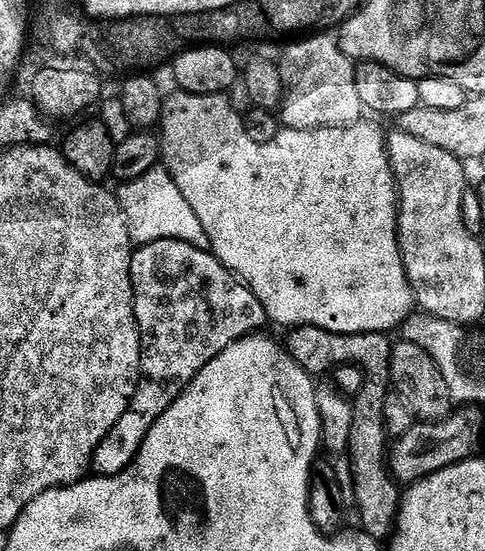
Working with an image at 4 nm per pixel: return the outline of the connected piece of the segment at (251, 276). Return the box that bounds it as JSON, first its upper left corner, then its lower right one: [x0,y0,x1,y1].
[159,91,417,333]

